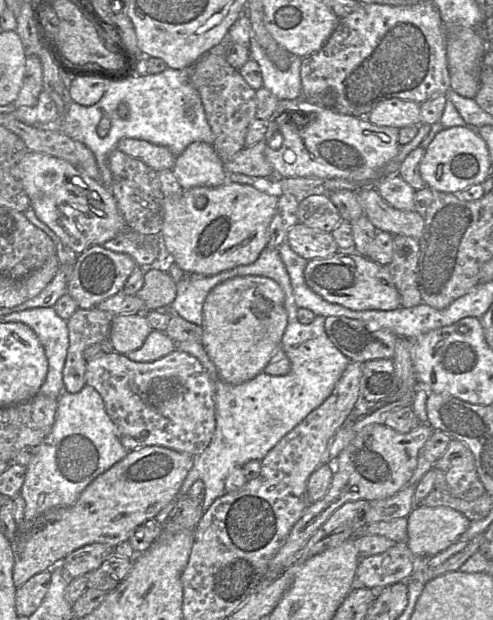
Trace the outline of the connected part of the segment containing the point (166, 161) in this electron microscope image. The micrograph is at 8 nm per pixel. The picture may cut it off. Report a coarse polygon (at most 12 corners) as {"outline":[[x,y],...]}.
{"outline":[[121,139],[116,150],[143,161],[156,172],[173,169],[167,147]]}

